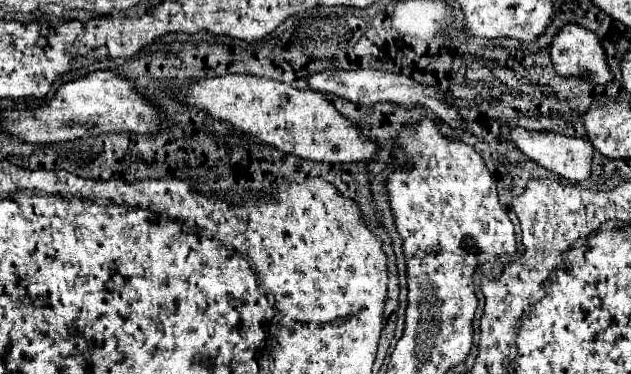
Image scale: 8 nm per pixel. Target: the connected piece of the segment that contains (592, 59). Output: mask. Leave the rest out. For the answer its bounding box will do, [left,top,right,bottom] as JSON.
[549,23,615,85]

